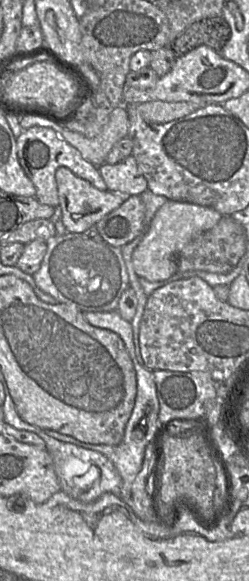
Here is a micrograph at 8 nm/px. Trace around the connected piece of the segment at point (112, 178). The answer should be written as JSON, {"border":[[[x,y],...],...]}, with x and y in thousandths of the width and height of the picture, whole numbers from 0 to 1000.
{"border":[[[530,267],[470,282],[418,281],[394,289],[446,330],[530,337],[570,336],[594,327],[590,310]]]}

